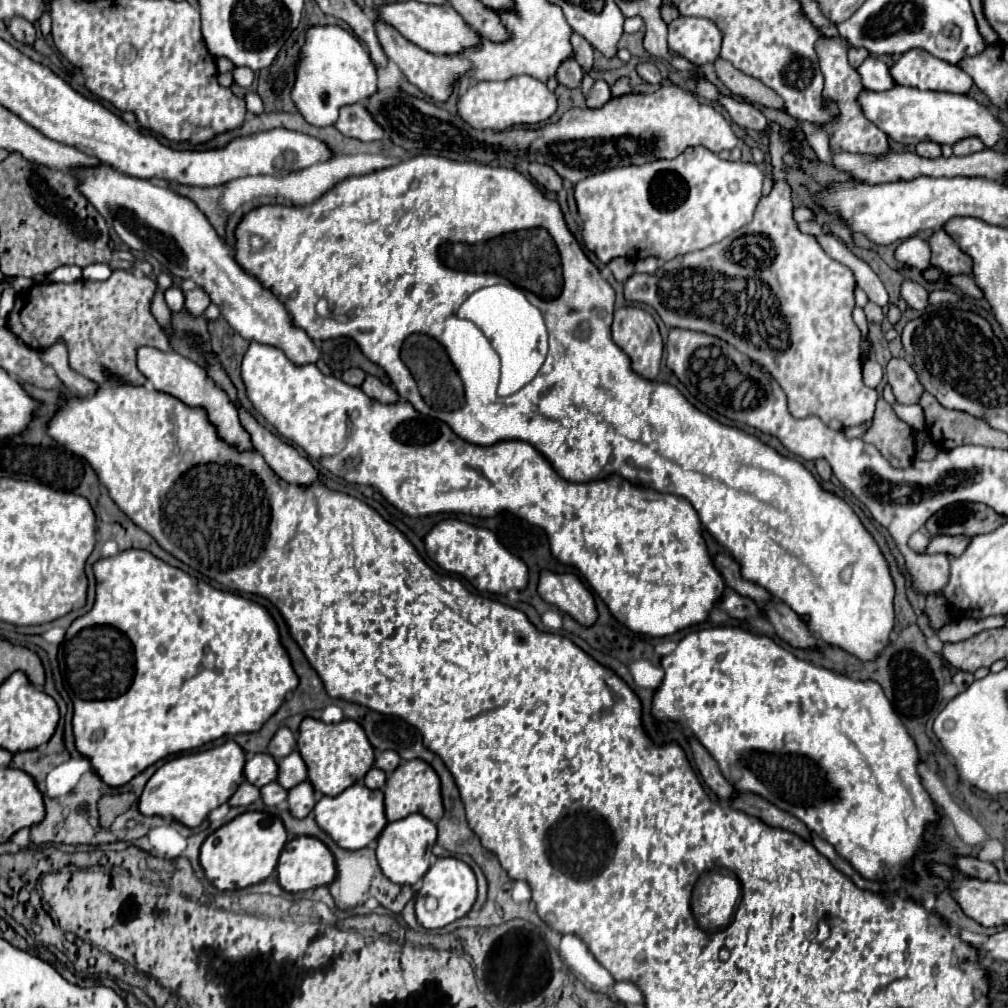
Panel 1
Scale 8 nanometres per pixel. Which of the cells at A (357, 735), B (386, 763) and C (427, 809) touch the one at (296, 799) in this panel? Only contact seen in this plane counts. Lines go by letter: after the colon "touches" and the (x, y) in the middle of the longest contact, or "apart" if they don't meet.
A: touches (313, 786)
B: apart
C: apart

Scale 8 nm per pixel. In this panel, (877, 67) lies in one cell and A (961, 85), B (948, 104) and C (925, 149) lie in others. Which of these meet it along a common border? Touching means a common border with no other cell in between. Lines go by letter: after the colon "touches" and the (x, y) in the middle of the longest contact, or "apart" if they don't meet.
A: touches (891, 76)
B: touches (879, 91)
C: apart

